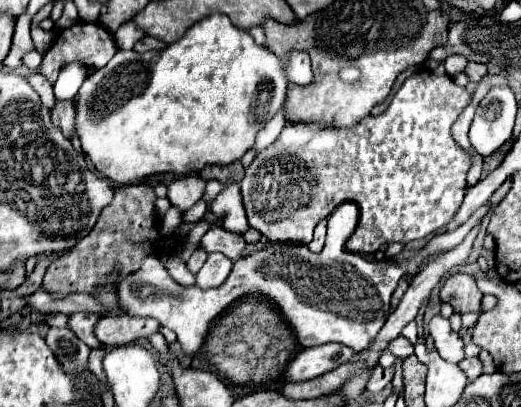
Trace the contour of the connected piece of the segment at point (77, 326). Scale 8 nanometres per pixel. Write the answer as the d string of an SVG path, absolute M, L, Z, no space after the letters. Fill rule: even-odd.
M73 313L73 315L69 315L67 327L69 327L81 341L85 341L89 347L97 349L97 347L101 347L101 343L99 343L99 341L95 339L95 335L93 335L93 325L95 325L97 321L99 321L97 314Z

